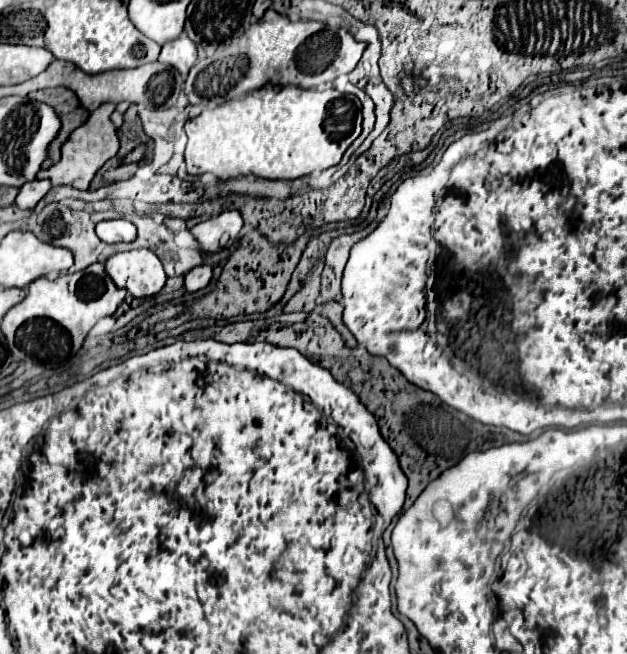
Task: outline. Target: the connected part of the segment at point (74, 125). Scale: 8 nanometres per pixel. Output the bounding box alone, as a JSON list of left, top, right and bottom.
[34,87,90,167]

